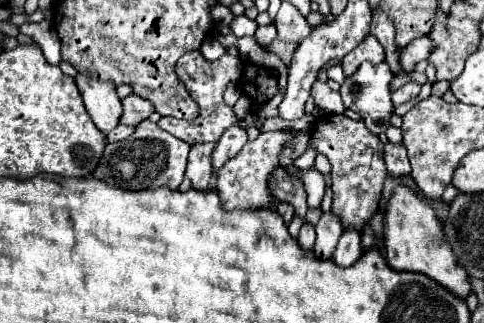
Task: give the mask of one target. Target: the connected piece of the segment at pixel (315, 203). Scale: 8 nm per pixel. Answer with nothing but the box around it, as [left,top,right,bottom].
[298,167,326,209]

